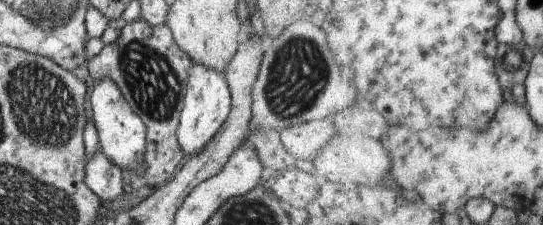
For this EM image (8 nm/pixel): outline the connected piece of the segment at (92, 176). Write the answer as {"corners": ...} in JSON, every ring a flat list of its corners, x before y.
{"corners":[[98,148,83,167,83,183,101,200,113,201,123,193,123,171,113,165]]}

